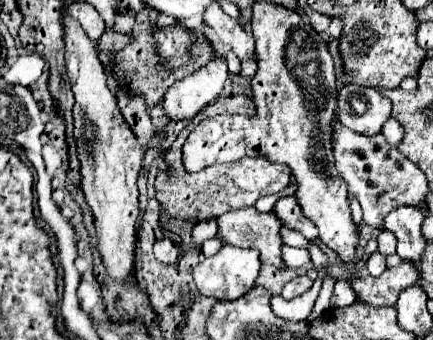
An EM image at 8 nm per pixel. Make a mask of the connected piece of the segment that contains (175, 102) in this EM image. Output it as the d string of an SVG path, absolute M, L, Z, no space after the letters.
M224 58L202 66L198 72L186 76L168 88L162 108L168 120L194 120L200 110L214 102L228 78Z

